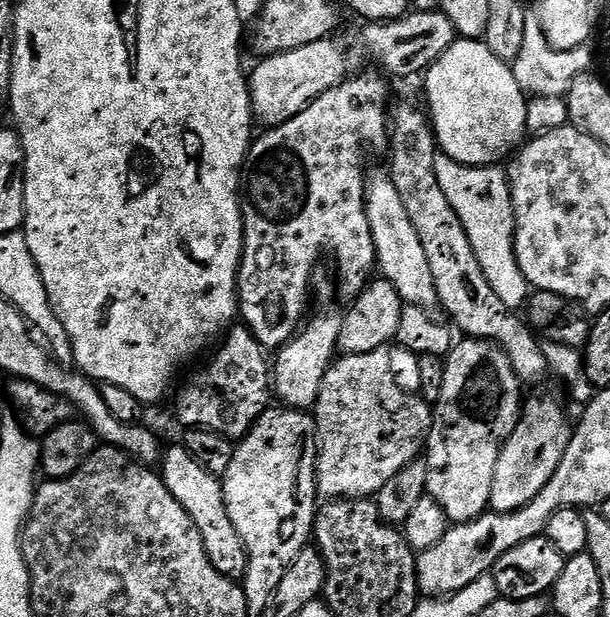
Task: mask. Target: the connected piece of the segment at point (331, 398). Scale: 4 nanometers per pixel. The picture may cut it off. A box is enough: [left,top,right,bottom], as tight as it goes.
[315,349,431,499]

